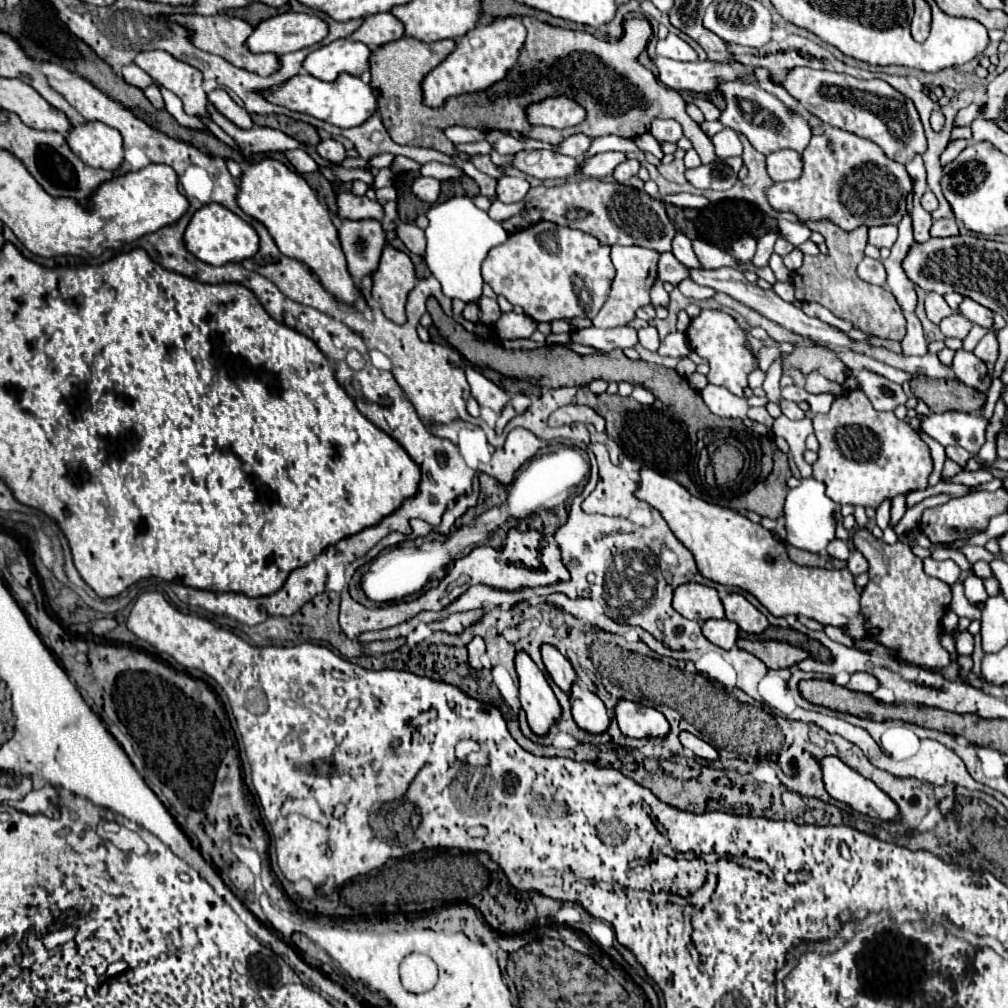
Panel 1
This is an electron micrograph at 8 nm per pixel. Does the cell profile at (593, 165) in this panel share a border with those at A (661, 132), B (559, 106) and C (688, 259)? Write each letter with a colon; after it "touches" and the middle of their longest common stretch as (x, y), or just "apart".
A: apart
B: apart
C: apart

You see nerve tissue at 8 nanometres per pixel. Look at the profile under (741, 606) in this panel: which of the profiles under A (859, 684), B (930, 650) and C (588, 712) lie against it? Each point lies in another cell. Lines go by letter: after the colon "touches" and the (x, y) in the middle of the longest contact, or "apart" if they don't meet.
A: apart
B: apart
C: apart

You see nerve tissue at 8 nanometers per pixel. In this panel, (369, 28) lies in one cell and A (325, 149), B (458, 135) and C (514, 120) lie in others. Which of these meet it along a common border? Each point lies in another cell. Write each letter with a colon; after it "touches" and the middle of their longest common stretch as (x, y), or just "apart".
A: apart
B: apart
C: touches (388, 42)

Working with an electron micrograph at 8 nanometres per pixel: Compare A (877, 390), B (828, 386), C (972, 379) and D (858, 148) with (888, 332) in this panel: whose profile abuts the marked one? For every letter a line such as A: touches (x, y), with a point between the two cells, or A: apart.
A: apart
B: apart
C: apart
D: touches (837, 225)

